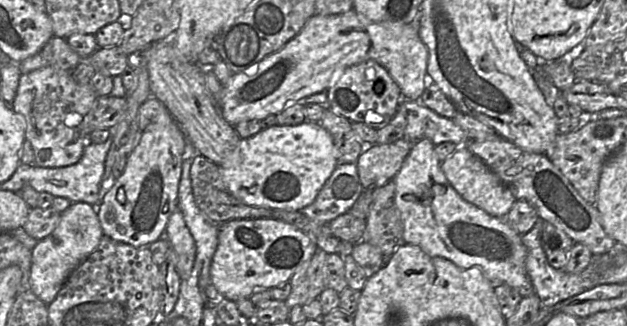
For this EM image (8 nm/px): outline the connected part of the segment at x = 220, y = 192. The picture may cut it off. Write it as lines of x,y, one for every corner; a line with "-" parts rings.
202,155
193,158
190,177
197,207
216,223
269,218
270,212
276,210
249,206
236,199
226,189
220,167

